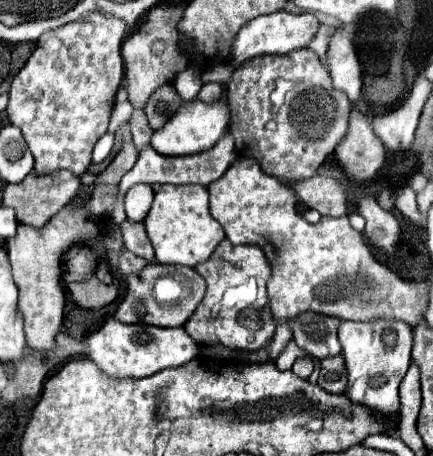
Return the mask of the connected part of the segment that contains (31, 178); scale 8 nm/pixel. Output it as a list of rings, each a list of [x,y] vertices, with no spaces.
[[[60,170],[60,172],[52,172],[52,174],[44,174],[44,176],[28,174],[22,182],[8,184],[4,188],[2,204],[16,208],[16,218],[20,224],[38,228],[38,226],[44,226],[54,214],[58,214],[72,200],[72,196],[76,196],[80,186],[82,186],[80,176],[74,176],[68,170]]]

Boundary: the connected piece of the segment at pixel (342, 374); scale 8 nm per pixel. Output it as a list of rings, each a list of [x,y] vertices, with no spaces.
[[[334,356],[334,358],[326,358],[320,362],[320,376],[318,376],[318,384],[332,394],[340,394],[346,390],[348,386],[348,374],[346,374],[346,366],[344,366],[344,356]]]

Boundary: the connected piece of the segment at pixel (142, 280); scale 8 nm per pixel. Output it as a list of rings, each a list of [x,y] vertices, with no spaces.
[[[148,264],[138,274],[128,276],[128,292],[118,306],[114,318],[124,324],[152,324],[162,328],[184,326],[206,292],[204,278],[188,266]]]

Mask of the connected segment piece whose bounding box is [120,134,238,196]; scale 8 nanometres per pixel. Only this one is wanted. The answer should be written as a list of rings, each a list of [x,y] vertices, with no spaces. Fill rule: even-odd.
[[[226,134],[214,148],[202,152],[202,154],[190,154],[190,156],[162,156],[156,150],[148,146],[144,146],[144,150],[138,156],[138,162],[134,164],[134,168],[130,172],[124,174],[122,182],[120,182],[120,196],[126,194],[126,190],[134,184],[212,184],[216,182],[220,176],[224,176],[224,172],[232,166],[232,162],[238,158],[236,148],[232,144],[232,136]]]

